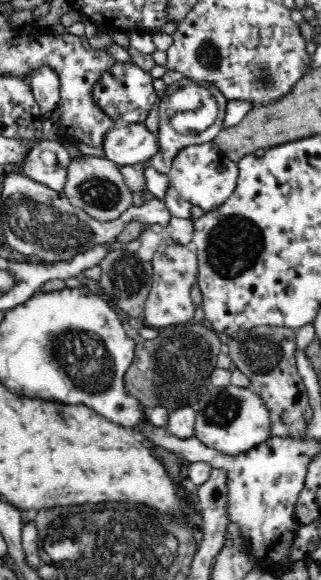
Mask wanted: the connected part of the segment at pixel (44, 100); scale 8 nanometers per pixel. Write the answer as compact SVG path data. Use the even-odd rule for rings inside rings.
M40 64L28 81L44 120L52 118L60 99L60 80L50 64Z

